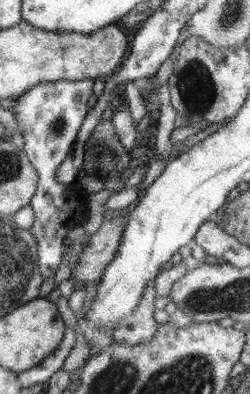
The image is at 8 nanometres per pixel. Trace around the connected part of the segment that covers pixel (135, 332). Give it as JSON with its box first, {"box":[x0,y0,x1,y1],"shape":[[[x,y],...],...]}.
{"box":[110,284,159,345],"shape":[[[153,284],[145,287],[145,293],[139,301],[139,307],[131,311],[129,317],[123,319],[117,328],[111,333],[110,340],[119,343],[139,345],[153,339],[155,331],[159,329],[157,321],[153,316],[155,313],[154,301],[157,291]]]}

